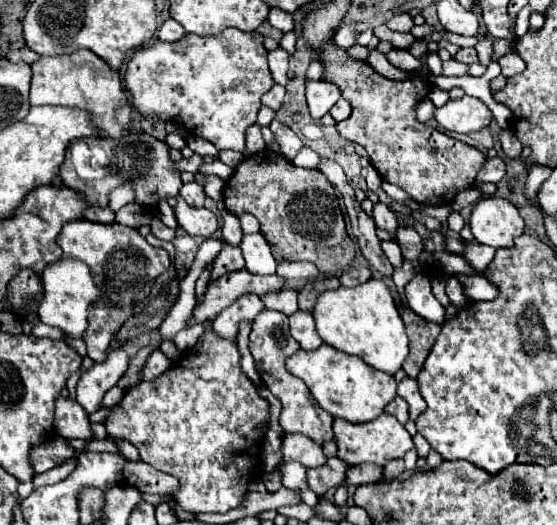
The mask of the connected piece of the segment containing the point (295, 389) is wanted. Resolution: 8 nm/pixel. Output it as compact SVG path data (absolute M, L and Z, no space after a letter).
M265 308L255 320L253 320L253 328L249 334L249 350L259 366L259 374L265 382L265 386L271 390L271 394L275 398L279 398L279 402L283 404L283 412L281 412L281 426L287 434L305 434L311 440L315 440L315 444L325 444L333 440L333 416L329 412L325 412L323 408L319 408L319 404L315 404L315 398L311 396L309 388L303 384L303 380L291 376L285 368L285 360L295 354L299 350L299 342L295 342L289 334L289 324L287 324L289 316L277 310L269 310Z

